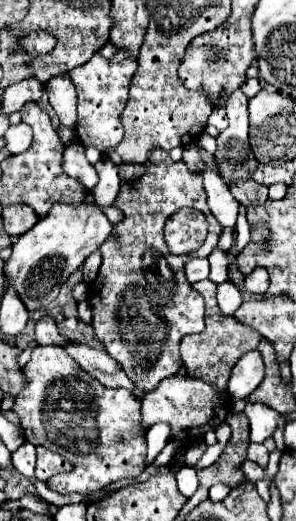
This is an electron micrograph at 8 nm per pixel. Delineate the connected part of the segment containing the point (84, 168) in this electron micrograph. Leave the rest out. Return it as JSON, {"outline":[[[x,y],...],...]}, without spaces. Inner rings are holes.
{"outline":[[[69,145],[65,149],[65,155],[63,155],[63,171],[67,175],[71,175],[73,179],[79,179],[81,185],[87,189],[87,191],[93,191],[97,181],[99,181],[99,175],[95,171],[95,167],[87,161],[85,157],[85,147],[83,145]]]}

